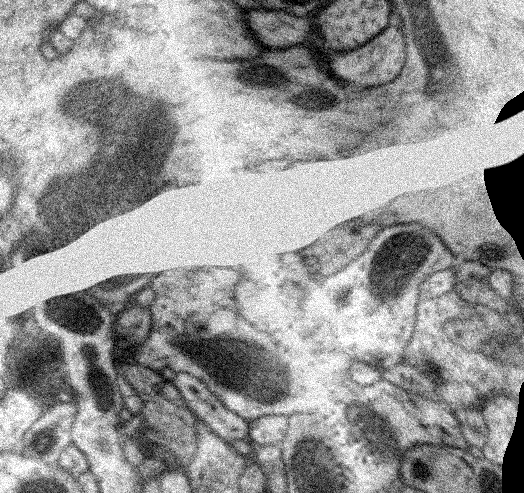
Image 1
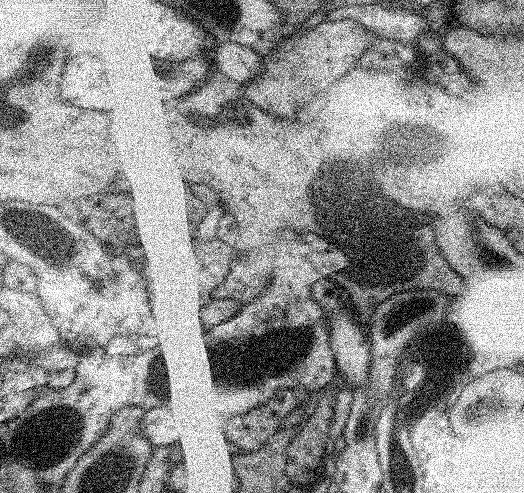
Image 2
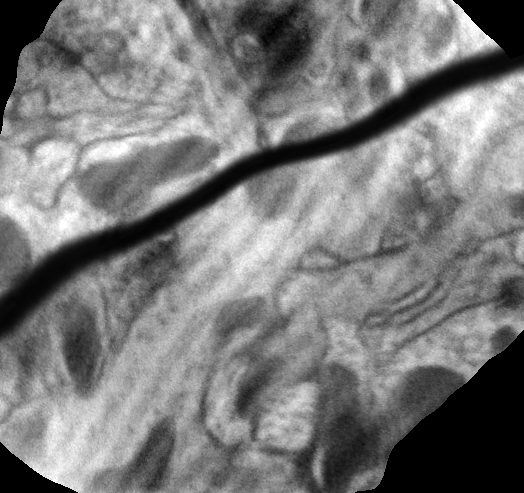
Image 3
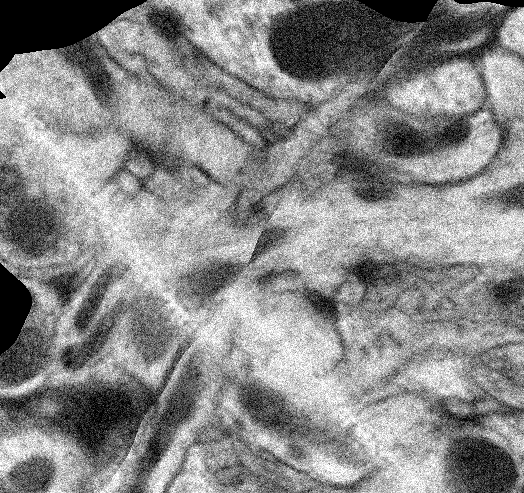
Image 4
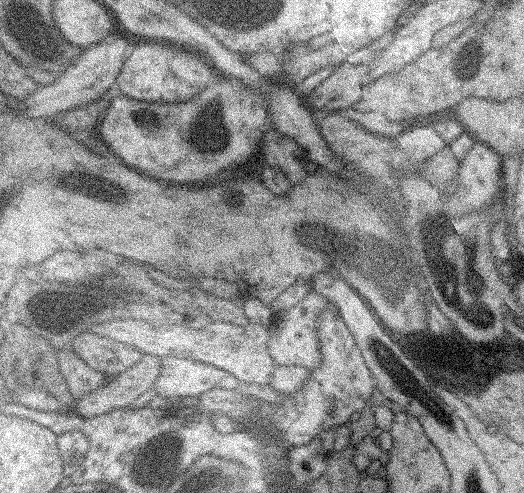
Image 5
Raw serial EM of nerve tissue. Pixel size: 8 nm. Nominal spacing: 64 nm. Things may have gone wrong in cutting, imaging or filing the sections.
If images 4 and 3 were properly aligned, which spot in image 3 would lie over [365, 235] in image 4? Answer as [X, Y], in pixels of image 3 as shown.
[196, 279]

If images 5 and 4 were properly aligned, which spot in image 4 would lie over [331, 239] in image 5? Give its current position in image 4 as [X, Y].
[205, 280]

